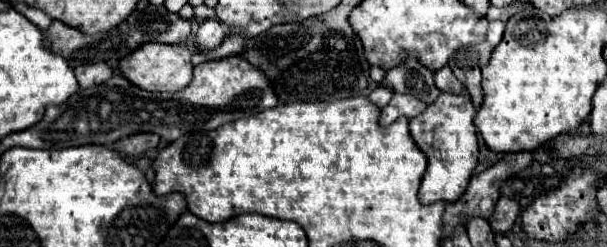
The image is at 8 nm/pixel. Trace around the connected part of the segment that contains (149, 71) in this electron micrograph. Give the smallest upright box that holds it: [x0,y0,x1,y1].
[120,43,192,91]

